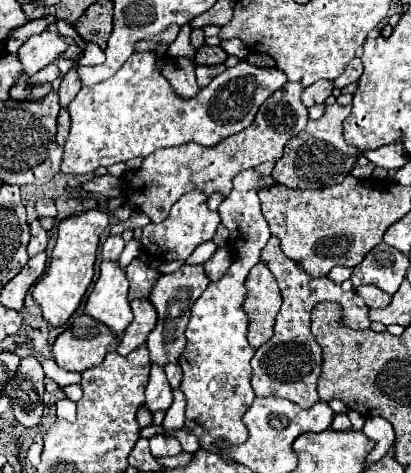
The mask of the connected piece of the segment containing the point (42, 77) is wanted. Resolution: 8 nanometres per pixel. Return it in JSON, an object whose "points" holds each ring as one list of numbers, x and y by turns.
{"points":[[51,63,45,69,41,69,37,75,33,75,33,77,21,77,19,81,27,81,27,83,53,83,57,75,59,75,59,69,57,69,55,63]]}

